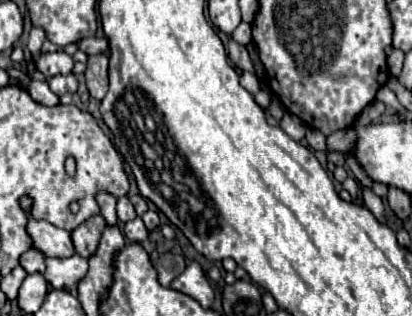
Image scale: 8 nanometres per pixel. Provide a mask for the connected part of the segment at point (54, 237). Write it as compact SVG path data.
M30 219L28 233L34 241L32 247L40 249L46 257L72 257L76 253L72 233L66 229L58 229L48 221Z

